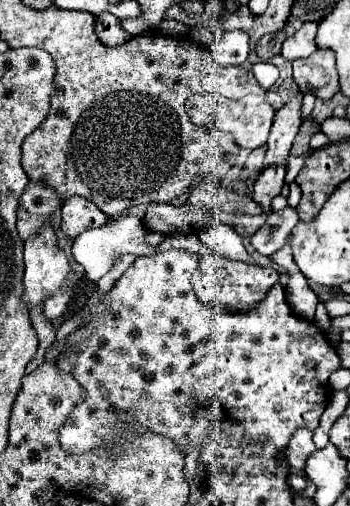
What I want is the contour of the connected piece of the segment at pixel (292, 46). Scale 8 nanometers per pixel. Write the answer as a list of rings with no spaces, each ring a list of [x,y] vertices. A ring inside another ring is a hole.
[[[305,24],[299,32],[295,32],[291,38],[283,42],[281,56],[285,56],[285,60],[289,62],[311,56],[317,50],[317,46],[313,44],[315,32],[317,32],[317,24]]]

